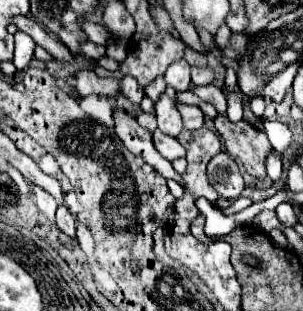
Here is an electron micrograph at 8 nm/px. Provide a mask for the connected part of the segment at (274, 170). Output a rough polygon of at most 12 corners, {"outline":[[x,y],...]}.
{"outline":[[271,150],[265,158],[267,176],[281,178],[281,156]]}

